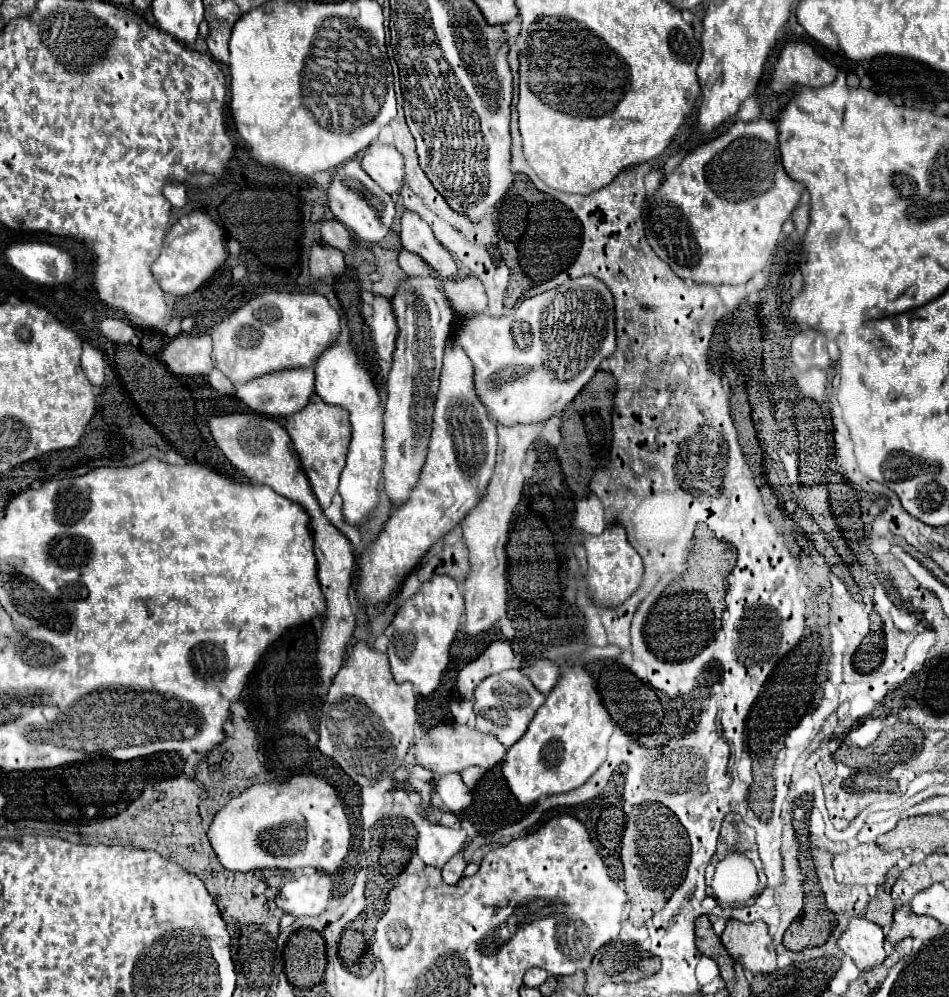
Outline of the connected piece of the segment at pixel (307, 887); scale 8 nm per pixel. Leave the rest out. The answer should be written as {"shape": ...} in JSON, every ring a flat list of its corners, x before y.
{"shape":[[309,873,285,883,275,897,275,905,289,915,319,915,331,899,331,879,327,873]]}

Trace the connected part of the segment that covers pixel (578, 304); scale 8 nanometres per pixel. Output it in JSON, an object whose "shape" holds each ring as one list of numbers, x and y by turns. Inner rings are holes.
{"shape":[[579,277,547,293,523,299,517,311,508,316,466,318,455,333,455,341,473,363,475,391,491,421,501,425,541,423,561,413,595,375,601,359,615,349,613,297,609,291,583,291,583,277],[553,325,561,325,561,345,547,349,555,351,551,357,553,363,559,363,551,369,555,379,549,379,553,375,543,365,539,341,533,339,531,331]]}

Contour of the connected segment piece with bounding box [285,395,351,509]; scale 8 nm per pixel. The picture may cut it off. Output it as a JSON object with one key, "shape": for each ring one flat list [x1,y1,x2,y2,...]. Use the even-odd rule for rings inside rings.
{"shape":[[319,395,311,397,311,403,299,411,299,415,287,417,285,425,287,433,293,439,293,447,301,459,301,465,313,485,313,493,319,499,321,507,327,509,331,505,333,495,337,493,339,487,339,477,345,467,345,457,347,457,347,447,351,439,351,425,347,419,347,411,335,405,323,403]]}

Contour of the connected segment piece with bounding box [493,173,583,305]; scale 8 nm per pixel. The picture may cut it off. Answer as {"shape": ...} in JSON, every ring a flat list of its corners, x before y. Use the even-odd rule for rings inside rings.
{"shape":[[523,173,515,175,515,181,509,187,507,195,503,197,503,201,499,201,499,205,495,205,493,221,497,227,505,265,511,269,507,305,515,305,525,297,527,291,537,289,539,285,547,283,547,279,555,279,559,271,567,271,567,267,571,267,571,255,579,255,579,239,583,239,583,227,579,227,579,219,575,219,575,211,571,211,571,207,567,207,567,203,563,203,561,199,553,199,551,195,539,191]]}

